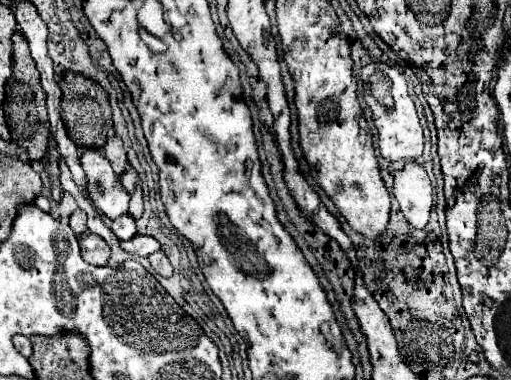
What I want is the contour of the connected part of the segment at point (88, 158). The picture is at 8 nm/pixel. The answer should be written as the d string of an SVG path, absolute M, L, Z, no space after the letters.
M83 149L81 167L87 175L87 187L93 203L109 219L125 215L129 207L129 193L123 189L109 161L97 149Z

